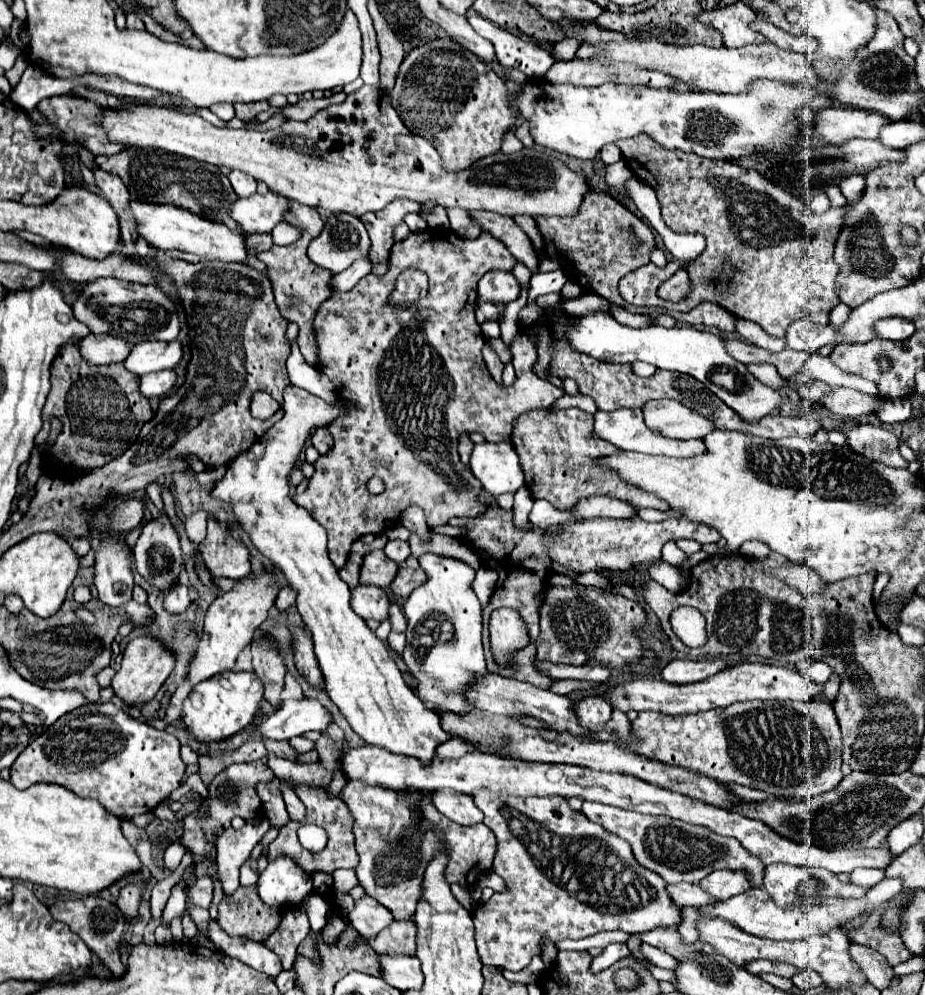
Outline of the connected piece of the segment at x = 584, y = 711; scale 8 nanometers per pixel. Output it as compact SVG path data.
M588 695L578 703L576 713L578 713L578 723L582 723L586 731L598 731L598 727L602 727L602 723L610 719L612 709L606 701L598 699L596 695Z

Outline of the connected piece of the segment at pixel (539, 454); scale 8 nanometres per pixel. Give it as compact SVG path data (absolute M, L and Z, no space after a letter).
M564 409L564 411L528 411L518 417L512 431L512 445L520 455L522 469L526 475L526 485L534 499L546 499L556 509L566 511L570 503L578 503L578 499L590 495L610 495L620 501L630 503L634 509L654 507L666 511L666 501L656 495L648 495L646 491L622 481L614 471L600 469L594 465L594 459L600 455L612 455L618 449L602 439L590 435L594 417L580 409Z

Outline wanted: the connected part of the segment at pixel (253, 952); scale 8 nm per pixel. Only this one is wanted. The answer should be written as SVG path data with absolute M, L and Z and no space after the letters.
M216 919L208 921L208 937L214 941L214 945L218 947L218 951L226 953L228 957L240 959L242 963L254 967L256 971L268 973L270 977L276 977L282 971L282 965L280 965L280 959L278 959L276 953L272 953L268 947L264 947L258 941L226 935L218 927Z

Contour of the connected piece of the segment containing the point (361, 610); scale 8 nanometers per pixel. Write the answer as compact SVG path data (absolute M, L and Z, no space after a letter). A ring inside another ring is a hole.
M358 585L356 589L352 589L350 605L352 605L354 613L358 613L364 621L366 619L386 621L390 617L392 599L380 587L374 587L374 585Z

